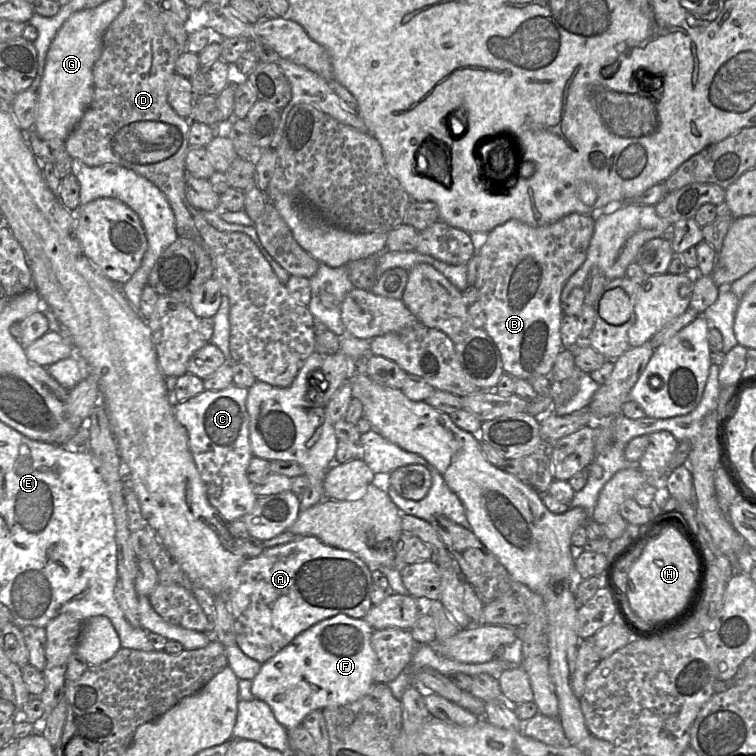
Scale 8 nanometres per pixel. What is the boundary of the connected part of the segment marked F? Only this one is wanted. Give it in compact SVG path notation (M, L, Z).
M338 614L318 622L300 633L262 664L260 671L252 680L252 694L271 707L276 720L287 730L302 726L305 717L312 711L358 700L374 685L376 653L371 646L373 631L374 629L363 618L351 618L345 614Z

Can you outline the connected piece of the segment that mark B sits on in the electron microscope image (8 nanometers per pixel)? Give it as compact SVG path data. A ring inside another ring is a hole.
M579 213L568 214L540 227L532 227L511 219L495 227L483 238L476 238L478 267L475 287L478 290L478 300L486 313L483 329L500 351L504 373L524 380L551 374L556 358L562 350L562 289L570 276L586 260L594 226L595 216Z

